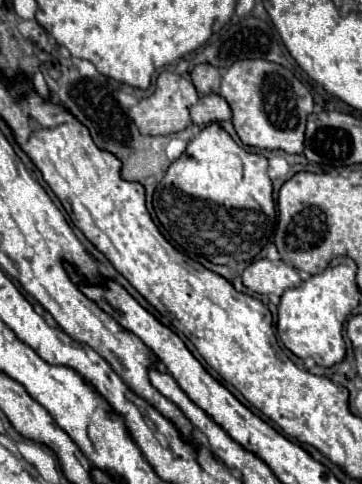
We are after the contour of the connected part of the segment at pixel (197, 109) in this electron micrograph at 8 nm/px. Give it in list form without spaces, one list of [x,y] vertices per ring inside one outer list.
[[[205,95],[191,107],[191,119],[195,125],[207,125],[215,121],[231,119],[231,109],[221,95]]]

